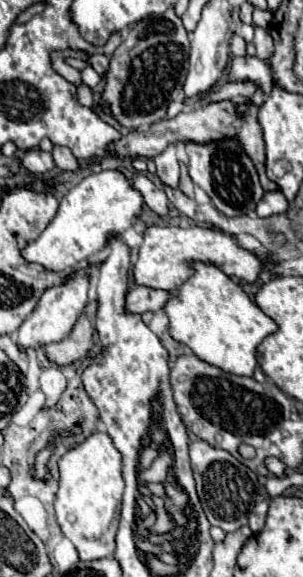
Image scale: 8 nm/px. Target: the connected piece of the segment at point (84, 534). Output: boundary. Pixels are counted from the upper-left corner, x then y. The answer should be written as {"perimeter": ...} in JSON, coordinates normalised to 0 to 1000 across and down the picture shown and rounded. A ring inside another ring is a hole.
{"perimeter":[[[320,745],[195,794],[182,894],[201,922],[241,939],[267,971],[327,971],[373,960],[406,842],[399,787],[366,766],[360,752]]]}

